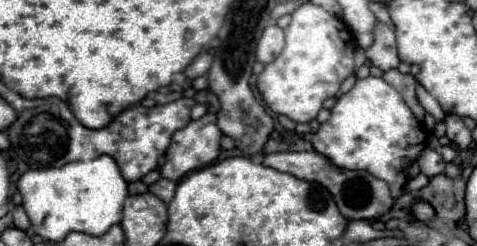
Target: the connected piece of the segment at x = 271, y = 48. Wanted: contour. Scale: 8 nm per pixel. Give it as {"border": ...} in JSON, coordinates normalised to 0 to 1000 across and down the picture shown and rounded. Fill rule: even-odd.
{"border":[[[564,102],[547,159],[543,159],[543,183],[539,183],[539,248],[547,256],[568,256],[597,191],[597,167],[593,167],[593,118],[577,110],[577,102]]]}

